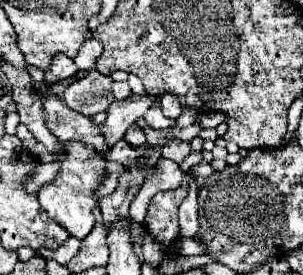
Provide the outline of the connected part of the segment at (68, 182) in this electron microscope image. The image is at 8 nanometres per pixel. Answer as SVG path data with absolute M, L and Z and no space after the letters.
M65 142L67 150L63 152L63 166L57 174L57 178L51 184L45 184L39 190L39 202L55 222L63 224L63 228L75 236L77 240L83 240L91 228L93 228L93 208L99 206L97 198L97 188L103 184L107 178L107 160L99 158L91 146L83 146L81 142Z

